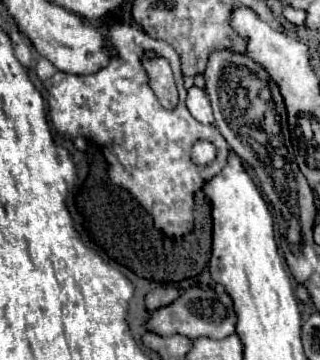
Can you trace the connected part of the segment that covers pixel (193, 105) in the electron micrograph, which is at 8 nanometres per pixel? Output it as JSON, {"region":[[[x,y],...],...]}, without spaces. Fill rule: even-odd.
{"region":[[[190,87],[188,89],[188,97],[186,97],[186,107],[188,111],[200,121],[200,123],[214,123],[214,117],[212,117],[212,107],[210,107],[210,101],[208,101],[208,95],[204,89],[200,87]]]}

